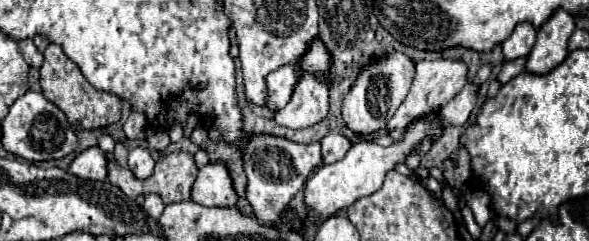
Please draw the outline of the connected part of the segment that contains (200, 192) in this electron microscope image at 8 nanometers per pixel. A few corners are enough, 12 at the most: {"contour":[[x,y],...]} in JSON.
{"contour":[[220,160],[200,168],[192,200],[234,206],[230,170]]}

